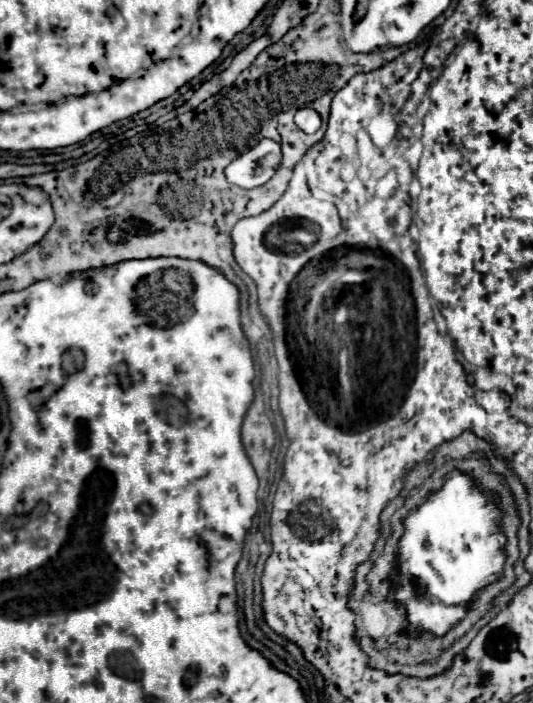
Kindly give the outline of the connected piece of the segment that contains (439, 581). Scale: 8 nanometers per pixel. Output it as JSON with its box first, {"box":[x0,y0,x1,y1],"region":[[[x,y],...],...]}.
{"box":[389,469,503,636],"region":[[[455,469],[446,475],[445,486],[441,492],[431,494],[429,500],[409,513],[405,519],[405,536],[399,542],[401,548],[401,572],[397,576],[399,588],[389,594],[389,598],[405,602],[407,618],[411,630],[429,630],[437,636],[445,634],[457,620],[463,618],[467,604],[475,594],[493,582],[503,568],[503,534],[499,532],[499,510],[491,506],[491,498],[485,498],[481,490],[477,490],[469,476],[463,476]]]}

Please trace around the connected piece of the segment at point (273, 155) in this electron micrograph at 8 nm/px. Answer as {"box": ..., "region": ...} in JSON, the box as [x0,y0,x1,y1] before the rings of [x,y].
{"box":[225,140,281,190],"region":[[[261,140],[247,154],[239,156],[239,160],[233,160],[225,168],[225,176],[231,184],[239,188],[245,190],[259,188],[275,174],[279,162],[281,162],[279,144],[275,144],[273,140]]]}

